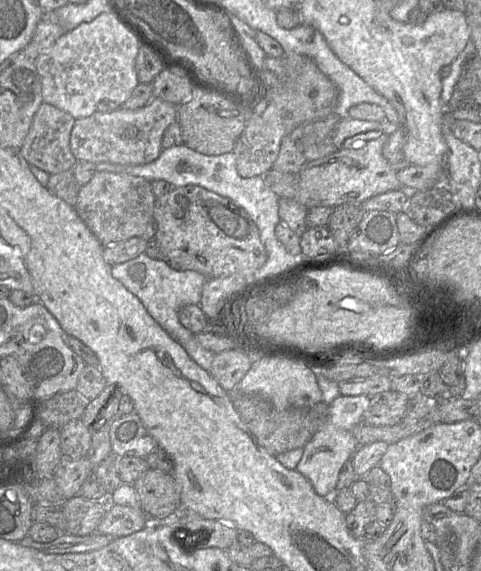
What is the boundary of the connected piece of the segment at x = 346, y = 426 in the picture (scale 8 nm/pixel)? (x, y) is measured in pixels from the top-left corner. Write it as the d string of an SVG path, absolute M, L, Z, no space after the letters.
M367 395L336 397L329 404L326 423L304 446L303 455L296 470L307 478L319 496L330 498L337 491L339 473L359 447L353 429L363 421L363 413L368 408L369 402L370 396Z

